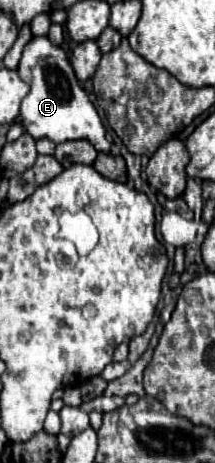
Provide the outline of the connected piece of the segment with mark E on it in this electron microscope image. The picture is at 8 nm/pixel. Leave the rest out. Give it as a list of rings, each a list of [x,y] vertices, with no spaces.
[[[32,37],[32,41],[22,51],[18,75],[30,85],[30,93],[22,101],[20,115],[26,131],[34,139],[48,137],[54,143],[86,139],[96,147],[96,151],[106,155],[110,153],[104,125],[84,89],[78,87],[78,79],[74,77],[72,65],[62,47],[52,45],[48,37]]]

